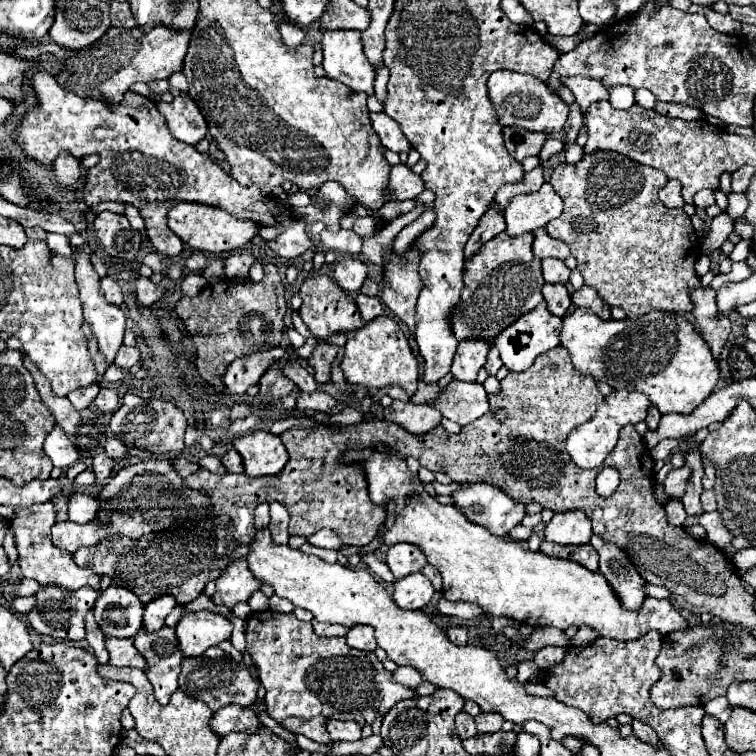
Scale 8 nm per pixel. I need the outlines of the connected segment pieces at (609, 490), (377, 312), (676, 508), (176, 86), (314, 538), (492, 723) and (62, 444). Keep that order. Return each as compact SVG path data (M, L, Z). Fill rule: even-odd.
M604 467L596 479L596 491L602 497L608 497L616 491L618 487L618 471L614 467Z
M360 293L356 297L356 305L358 305L358 311L360 311L360 315L362 315L364 321L372 321L372 319L384 315L380 297L370 297L370 295L362 295Z
M674 501L674 505L666 503L664 507L666 507L666 513L668 513L668 521L670 521L670 525L678 525L678 527L682 527L684 521L686 521L686 517L688 517L686 511L684 511L684 507L682 507L682 503L680 503L680 501Z
M174 73L168 81L176 93L182 93L182 95L188 93L188 83L186 83L186 77L182 73Z
M320 529L318 533L310 535L310 537L308 537L308 543L310 543L310 545L316 545L316 547L322 547L322 549L338 549L338 547L344 545L344 543L338 539L338 535L336 535L334 531L330 531L330 529Z
M480 713L474 717L474 721L478 727L478 733L496 733L502 729L504 717L496 715L496 713Z
M56 425L50 431L50 435L44 439L44 451L52 459L54 467L60 467L60 469L74 465L80 459L78 449L72 445L72 441L66 437L66 433L60 425Z

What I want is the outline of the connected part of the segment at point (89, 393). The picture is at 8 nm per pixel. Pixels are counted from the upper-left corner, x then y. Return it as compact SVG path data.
M94 383L94 385L90 385L90 387L76 389L76 391L68 393L68 399L70 399L70 403L72 403L76 409L86 409L86 407L92 403L92 399L98 395L98 391L100 391L100 385Z

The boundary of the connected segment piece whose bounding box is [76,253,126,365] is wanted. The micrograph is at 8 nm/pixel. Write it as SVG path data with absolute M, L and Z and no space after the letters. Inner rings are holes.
M78 253L78 257L76 257L76 281L78 281L78 287L80 287L80 299L82 299L84 319L86 319L86 323L90 325L92 333L98 339L98 351L104 355L106 363L112 365L114 359L116 359L116 355L118 355L118 351L120 351L120 347L122 347L126 317L124 317L124 313L116 305L110 305L110 303L104 301L104 297L100 293L100 277L92 269L90 257L86 253Z

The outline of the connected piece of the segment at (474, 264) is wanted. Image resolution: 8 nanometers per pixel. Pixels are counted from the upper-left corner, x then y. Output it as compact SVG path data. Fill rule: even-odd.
M500 233L483 245L464 264L464 291L460 307L452 315L452 329L458 341L480 337L492 341L502 329L512 325L520 315L528 313L542 301L542 269L532 253L534 235L524 233L510 237Z

